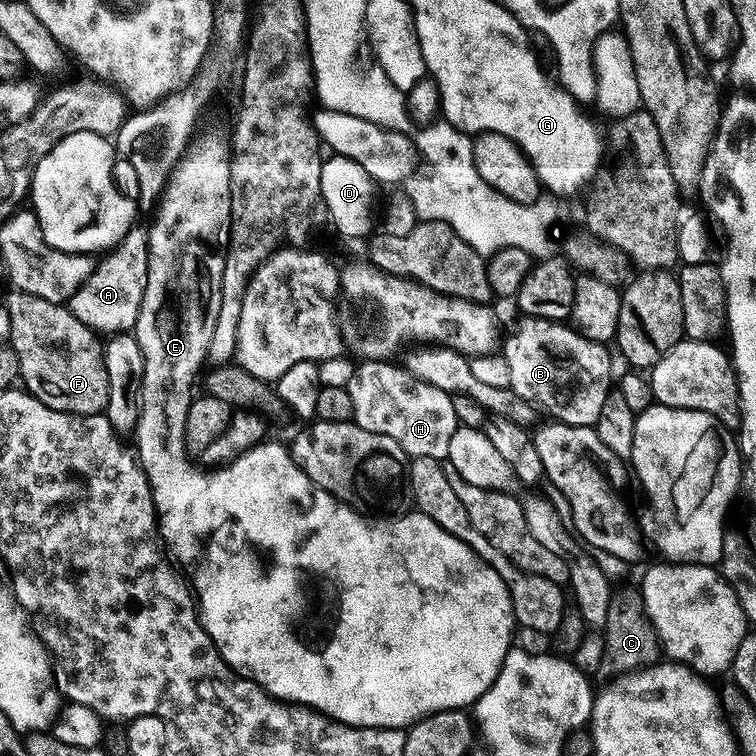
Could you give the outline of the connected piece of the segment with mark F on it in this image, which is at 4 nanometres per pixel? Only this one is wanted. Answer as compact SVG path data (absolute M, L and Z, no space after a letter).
M12 290L9 293L9 296L3 297L2 300L6 306L6 314L10 314L10 334L7 343L11 344L14 354L18 354L23 387L31 396L41 400L47 408L59 412L72 412L75 416L94 416L103 413L108 406L110 382L106 378L104 345L101 337L87 328L64 304L55 304L46 298L38 298L38 294L19 290Z

